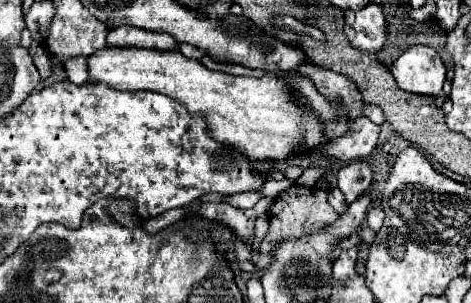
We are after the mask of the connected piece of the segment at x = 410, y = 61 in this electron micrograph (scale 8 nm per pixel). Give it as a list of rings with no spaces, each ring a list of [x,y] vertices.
[[[411,46],[391,66],[397,86],[411,94],[439,96],[445,82],[445,64],[429,46]]]

